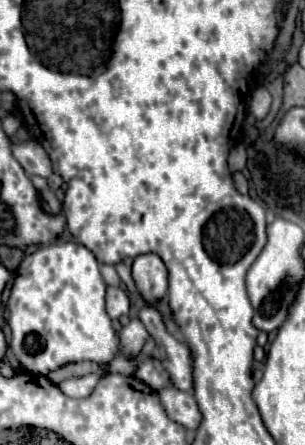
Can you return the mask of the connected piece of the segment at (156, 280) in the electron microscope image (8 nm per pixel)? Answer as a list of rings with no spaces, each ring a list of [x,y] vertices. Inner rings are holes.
[[[138,255],[132,263],[132,277],[138,287],[138,293],[146,303],[158,303],[168,291],[168,273],[164,261],[154,255]]]

